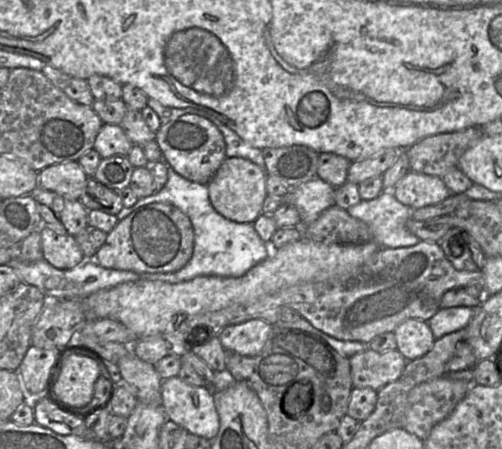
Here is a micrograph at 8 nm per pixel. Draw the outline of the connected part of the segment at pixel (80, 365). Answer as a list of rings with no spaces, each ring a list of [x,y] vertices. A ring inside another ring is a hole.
[[[74,351],[53,370],[50,383],[61,403],[84,408],[93,397],[94,384],[99,376],[97,360],[83,352]]]

